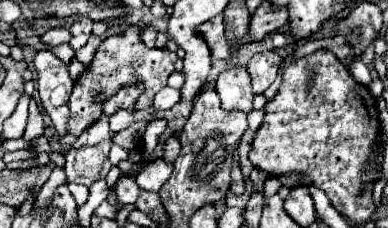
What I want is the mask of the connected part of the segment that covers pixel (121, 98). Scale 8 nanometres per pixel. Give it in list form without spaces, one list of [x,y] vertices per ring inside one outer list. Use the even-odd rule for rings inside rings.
[[[132,85],[132,87],[124,87],[120,89],[116,95],[112,95],[106,103],[104,103],[104,115],[112,115],[118,109],[134,109],[136,97],[140,95],[140,85]]]

